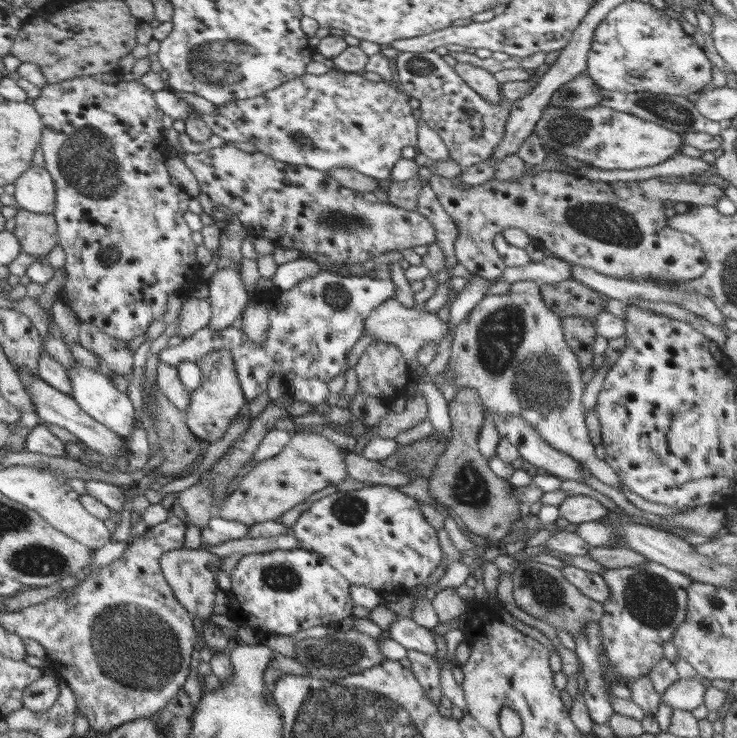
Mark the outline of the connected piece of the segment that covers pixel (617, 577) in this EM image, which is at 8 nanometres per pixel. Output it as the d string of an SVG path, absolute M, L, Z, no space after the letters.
M651 560L630 568L604 569L600 575L606 580L610 590L609 598L601 603L603 614L599 624L602 630L602 648L614 666L613 673L618 678L628 678L628 681L647 676L652 667L664 657L664 644L673 640L674 631L685 620L687 602L684 591L691 585L692 579L680 571Z

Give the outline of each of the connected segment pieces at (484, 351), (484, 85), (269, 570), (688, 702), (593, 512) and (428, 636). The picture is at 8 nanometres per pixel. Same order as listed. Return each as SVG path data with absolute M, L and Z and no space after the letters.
M522 280L511 285L509 294L484 295L464 320L456 326L451 342L449 364L456 374L456 388L472 388L478 392L481 402L502 417L522 417L550 446L564 452L578 464L584 464L595 478L612 488L622 485L616 474L604 460L594 452L584 420L585 410L582 395L586 384L582 381L582 368L578 356L568 348L562 332L562 322L540 296L539 285L534 281Z
M458 61L453 70L486 101L490 103L502 102L501 84L496 81L492 73L474 66L474 64L464 64L462 61Z
M296 548L293 550L274 550L242 555L230 574L231 587L229 616L240 625L251 628L261 637L266 635L292 636L296 632L341 622L353 615L354 602L350 596L350 582L346 580L326 558L318 554Z
M701 677L682 678L675 680L661 695L661 702L668 704L672 710L691 711L704 703L706 687L701 682Z
M568 495L558 506L558 512L561 518L575 525L608 519L608 510L600 502L583 495Z
M398 616L394 620L390 629L394 642L402 644L407 650L418 650L424 654L436 657L438 650L432 632L422 626L418 626L411 618L406 616Z

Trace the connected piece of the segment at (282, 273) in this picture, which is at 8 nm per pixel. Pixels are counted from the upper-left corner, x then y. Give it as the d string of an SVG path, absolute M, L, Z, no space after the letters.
M295 259L286 264L282 264L276 270L275 276L270 282L278 290L290 290L298 282L308 277L314 277L323 269L315 262L314 259Z

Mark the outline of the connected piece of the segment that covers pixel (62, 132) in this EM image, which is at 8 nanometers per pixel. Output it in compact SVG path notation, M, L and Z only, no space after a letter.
M81 77L56 82L56 84L46 83L41 88L40 96L35 98L33 106L41 116L43 130L39 145L44 154L45 169L50 173L55 186L56 200L53 215L56 220L56 230L58 230L58 244L62 246L66 254L66 265L64 266L66 278L61 293L64 303L74 311L81 322L102 328L112 338L128 342L136 336L142 336L146 334L148 326L168 310L168 296L172 292L188 297L203 279L204 267L196 261L197 244L194 244L192 230L184 220L184 213L188 211L191 197L181 186L175 186L170 182L171 177L166 170L166 161L170 158L170 151L163 136L164 113L158 108L153 91L146 88L138 79L104 83L99 77Z

